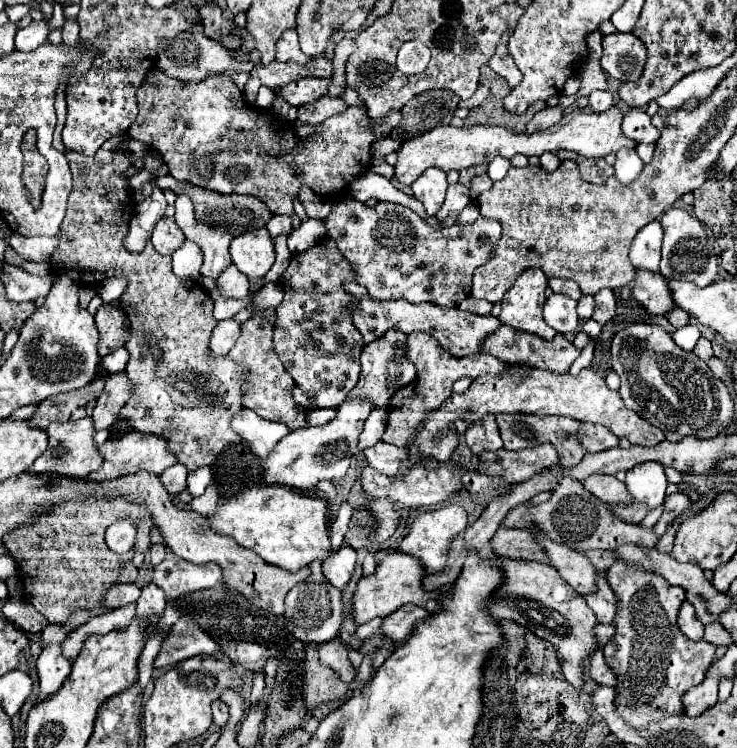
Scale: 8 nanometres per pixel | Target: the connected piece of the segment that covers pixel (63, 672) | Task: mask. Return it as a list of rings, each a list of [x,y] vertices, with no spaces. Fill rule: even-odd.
[[[61,642],[45,646],[41,656],[37,658],[37,672],[39,672],[39,686],[41,686],[37,700],[55,694],[65,682],[65,678],[69,676],[69,670],[71,670],[71,660],[63,654]]]

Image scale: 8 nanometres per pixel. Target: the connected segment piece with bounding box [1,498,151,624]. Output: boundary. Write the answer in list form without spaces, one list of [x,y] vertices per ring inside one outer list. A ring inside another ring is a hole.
[[[73,498],[49,514],[41,514],[33,526],[17,526],[1,540],[7,550],[21,560],[23,568],[23,594],[49,622],[63,624],[65,618],[77,608],[95,608],[99,614],[109,608],[101,608],[105,590],[117,582],[117,568],[131,560],[131,554],[119,556],[105,544],[105,530],[119,518],[131,518],[137,526],[137,552],[149,550],[149,512],[129,498]]]

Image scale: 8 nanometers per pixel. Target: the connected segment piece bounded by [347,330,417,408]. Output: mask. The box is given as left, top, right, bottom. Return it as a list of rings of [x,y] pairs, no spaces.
[[[389,330],[383,338],[367,344],[363,348],[363,354],[361,354],[361,376],[359,376],[359,382],[349,392],[347,398],[369,398],[375,408],[379,408],[379,406],[387,408],[389,406],[389,398],[393,398],[393,394],[401,386],[407,386],[417,376],[417,368],[413,366],[413,362],[409,362],[409,358],[405,358],[405,342],[407,342],[407,336],[403,332]]]

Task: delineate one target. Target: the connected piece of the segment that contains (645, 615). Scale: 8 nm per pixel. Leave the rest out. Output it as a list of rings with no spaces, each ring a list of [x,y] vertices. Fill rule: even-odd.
[[[615,562],[605,572],[605,578],[617,596],[617,614],[613,620],[615,636],[603,648],[605,662],[617,676],[617,714],[635,730],[657,722],[657,718],[667,718],[667,714],[683,714],[683,694],[703,682],[715,656],[715,644],[689,640],[677,626],[685,590],[671,586],[659,574],[623,562]]]

